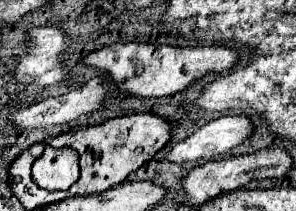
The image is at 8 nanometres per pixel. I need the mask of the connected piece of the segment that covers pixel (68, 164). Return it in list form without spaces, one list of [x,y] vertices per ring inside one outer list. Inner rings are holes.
[[[46,145],[44,153],[32,166],[32,174],[35,174],[35,172],[37,174],[37,166],[53,166],[49,168],[52,169],[52,171],[50,170],[50,175],[48,175],[48,172],[42,179],[46,179],[47,177],[47,180],[54,180],[54,188],[56,188],[55,184],[57,184],[57,186],[61,185],[61,190],[69,189],[70,185],[75,183],[80,176],[79,157],[77,152],[71,147],[55,149]],[[45,158],[54,159],[47,159],[47,161],[45,161]],[[54,176],[57,178],[54,178]]]

